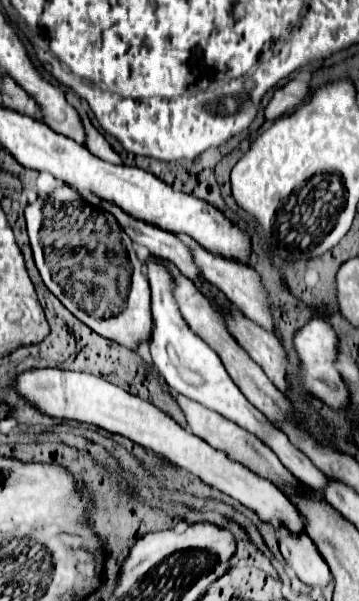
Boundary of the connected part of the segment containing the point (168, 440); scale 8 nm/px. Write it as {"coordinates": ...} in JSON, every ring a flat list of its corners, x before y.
{"coordinates":[[32,369,16,379,16,387,20,395,24,395,28,401,32,401,38,407,38,411,50,417,94,423,110,433,120,433,132,439,134,443,152,449,158,455,164,455,170,463,194,473,204,483,220,489,222,493,250,507,252,511,258,513,262,521,272,525,284,523,290,531,304,529,304,519,300,519,296,507,292,507,286,495,278,487,268,483,268,479,260,479,254,471,248,471,248,467,244,467,242,463,228,459,228,455,216,451,214,447,204,443,204,439,192,435,192,431,180,427,170,415,160,411,156,405,126,393,124,389,108,383,102,377,74,373,74,371,60,371,60,369]]}

